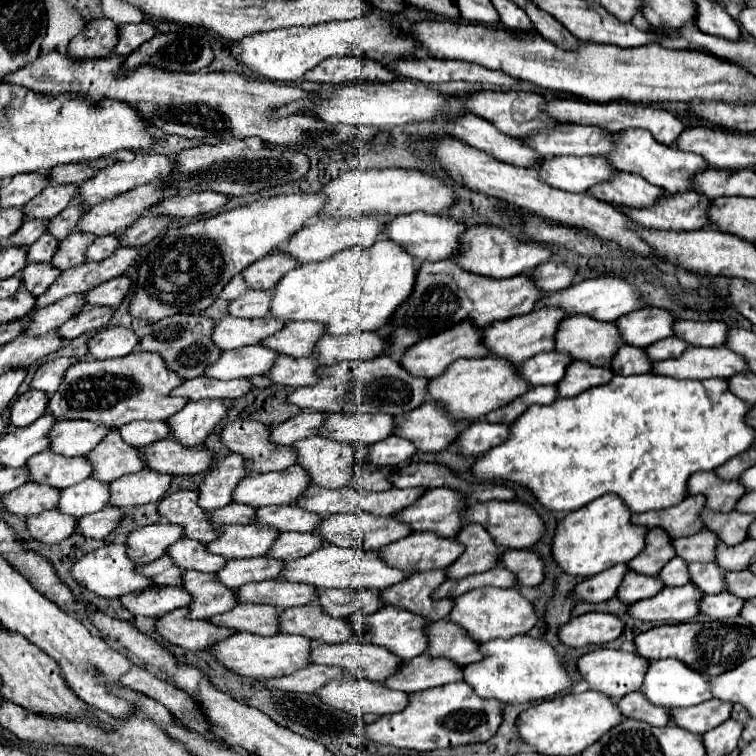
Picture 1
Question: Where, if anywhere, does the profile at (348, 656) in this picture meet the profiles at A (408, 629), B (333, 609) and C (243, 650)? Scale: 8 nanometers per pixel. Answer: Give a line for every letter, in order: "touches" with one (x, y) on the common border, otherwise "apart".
A: touches (382, 646)
B: apart
C: touches (309, 653)

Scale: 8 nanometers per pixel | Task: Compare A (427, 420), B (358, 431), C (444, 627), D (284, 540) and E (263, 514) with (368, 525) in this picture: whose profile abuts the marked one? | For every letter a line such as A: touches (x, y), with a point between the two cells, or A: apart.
A: apart
B: apart
C: apart
D: touches (320, 537)
E: touches (318, 525)

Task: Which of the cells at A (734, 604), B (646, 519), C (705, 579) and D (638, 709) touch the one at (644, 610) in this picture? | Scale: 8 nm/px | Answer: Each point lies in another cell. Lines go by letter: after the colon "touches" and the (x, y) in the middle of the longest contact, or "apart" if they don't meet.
A: touches (698, 604)
B: apart
C: touches (696, 588)
D: apart

